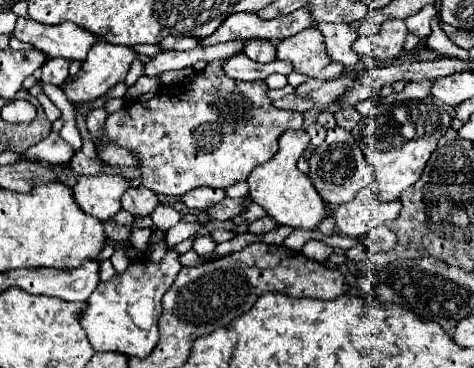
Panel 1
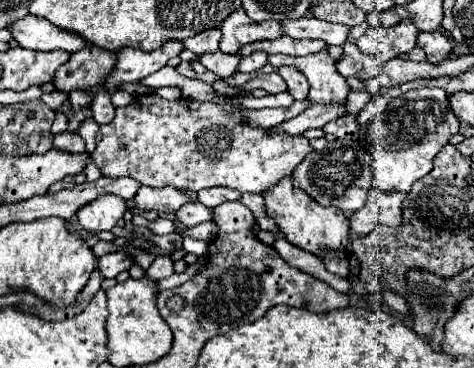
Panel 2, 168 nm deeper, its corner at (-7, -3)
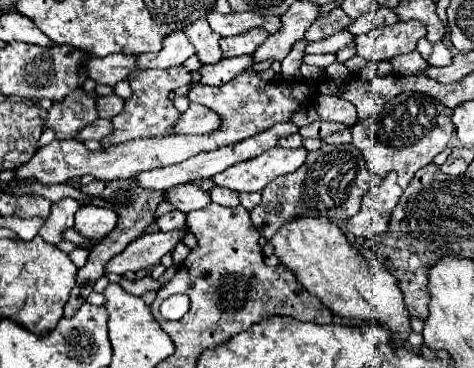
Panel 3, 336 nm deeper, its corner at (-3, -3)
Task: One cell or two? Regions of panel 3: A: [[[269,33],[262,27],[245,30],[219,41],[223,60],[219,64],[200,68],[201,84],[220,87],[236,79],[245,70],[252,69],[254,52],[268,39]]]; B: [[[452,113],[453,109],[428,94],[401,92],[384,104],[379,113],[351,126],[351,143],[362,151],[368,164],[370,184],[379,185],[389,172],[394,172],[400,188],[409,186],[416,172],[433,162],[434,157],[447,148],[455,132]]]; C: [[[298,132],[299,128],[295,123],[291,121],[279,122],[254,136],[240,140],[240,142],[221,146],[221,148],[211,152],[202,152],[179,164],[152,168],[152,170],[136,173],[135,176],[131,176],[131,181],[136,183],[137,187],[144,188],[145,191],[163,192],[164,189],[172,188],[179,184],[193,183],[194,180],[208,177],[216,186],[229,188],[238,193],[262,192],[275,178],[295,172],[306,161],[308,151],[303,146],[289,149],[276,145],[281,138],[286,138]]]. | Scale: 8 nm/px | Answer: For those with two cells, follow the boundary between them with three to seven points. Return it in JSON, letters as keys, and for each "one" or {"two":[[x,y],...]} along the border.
{"A":{"two":[[252,55],[243,54],[223,59]]},"B":"one","C":{"two":[[276,146],[250,159],[231,165],[210,177]]}}

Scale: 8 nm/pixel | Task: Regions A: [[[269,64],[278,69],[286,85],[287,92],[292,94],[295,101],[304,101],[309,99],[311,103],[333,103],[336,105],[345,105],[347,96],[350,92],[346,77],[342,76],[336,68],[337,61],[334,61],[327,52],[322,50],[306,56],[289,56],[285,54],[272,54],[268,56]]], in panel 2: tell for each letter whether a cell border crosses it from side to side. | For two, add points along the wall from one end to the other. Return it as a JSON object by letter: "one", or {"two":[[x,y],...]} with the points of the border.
{"A":{"two":[[278,69],[284,65],[293,65],[309,84],[309,98]]}}

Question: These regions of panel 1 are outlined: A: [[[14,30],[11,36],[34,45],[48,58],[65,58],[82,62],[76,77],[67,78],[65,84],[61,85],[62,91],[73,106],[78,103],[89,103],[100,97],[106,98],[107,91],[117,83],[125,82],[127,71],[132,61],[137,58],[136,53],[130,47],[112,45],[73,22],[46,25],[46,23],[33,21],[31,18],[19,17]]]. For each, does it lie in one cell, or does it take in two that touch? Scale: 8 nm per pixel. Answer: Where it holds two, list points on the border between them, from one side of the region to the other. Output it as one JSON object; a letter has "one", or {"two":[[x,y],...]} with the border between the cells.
{"A":{"two":[[98,38],[90,47],[82,62]]}}

